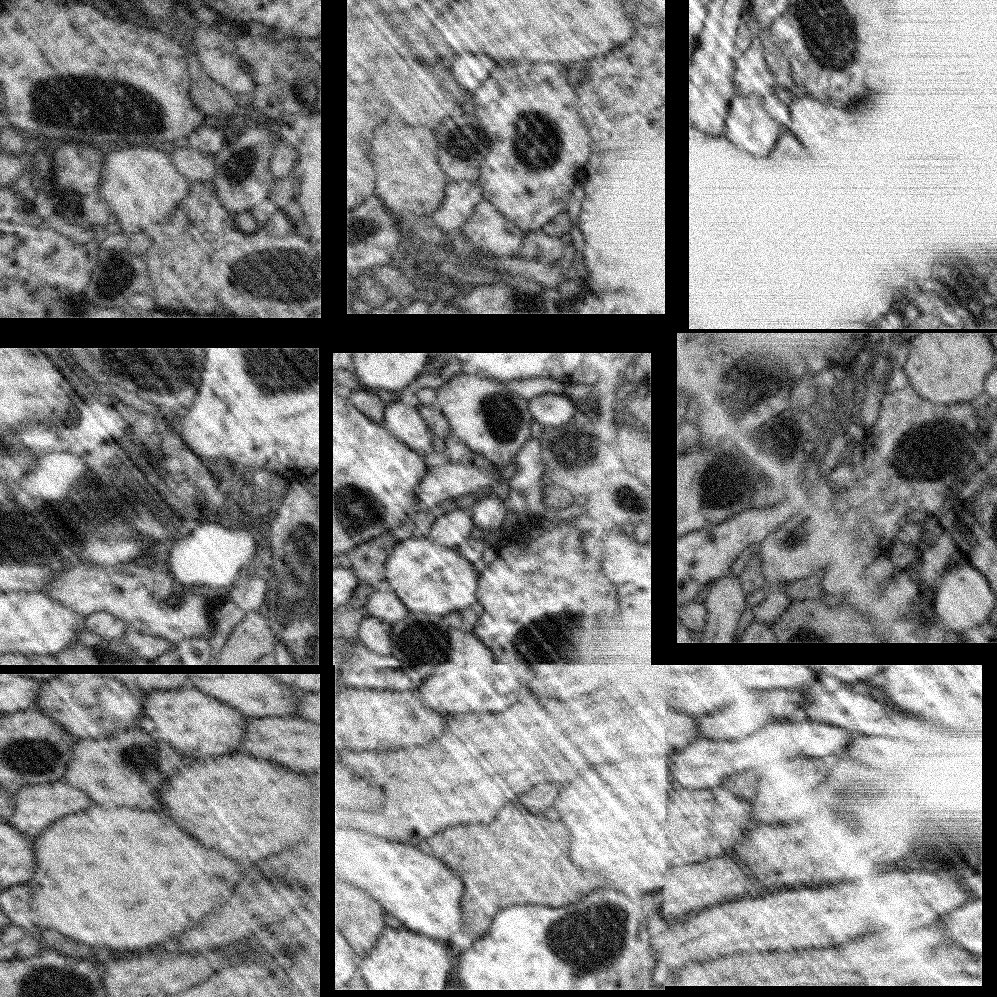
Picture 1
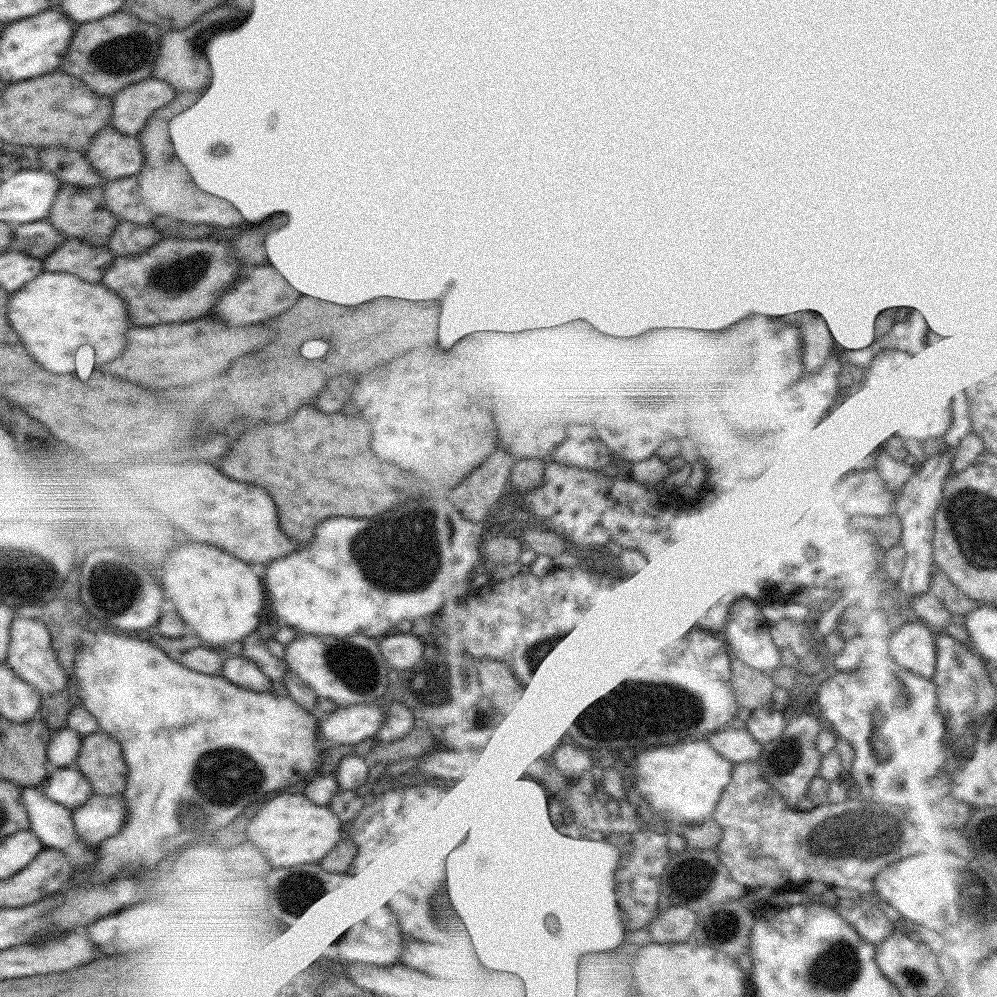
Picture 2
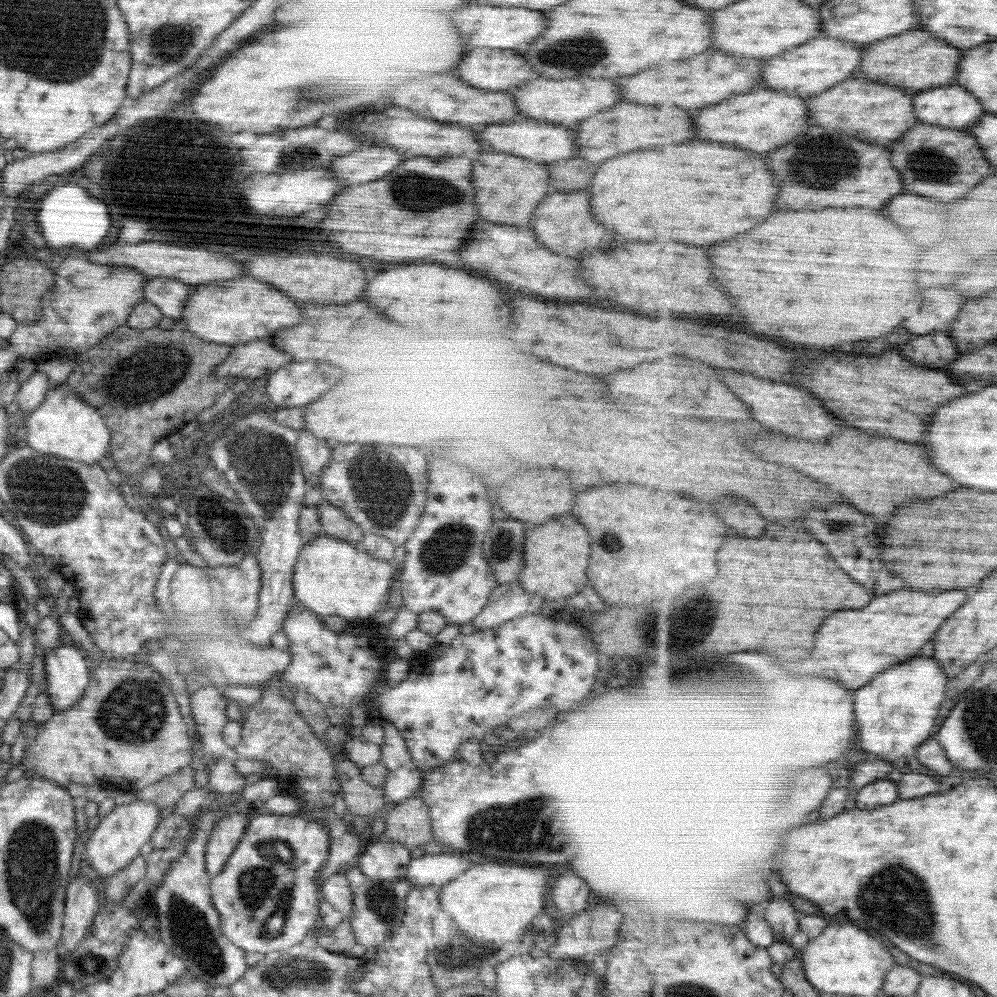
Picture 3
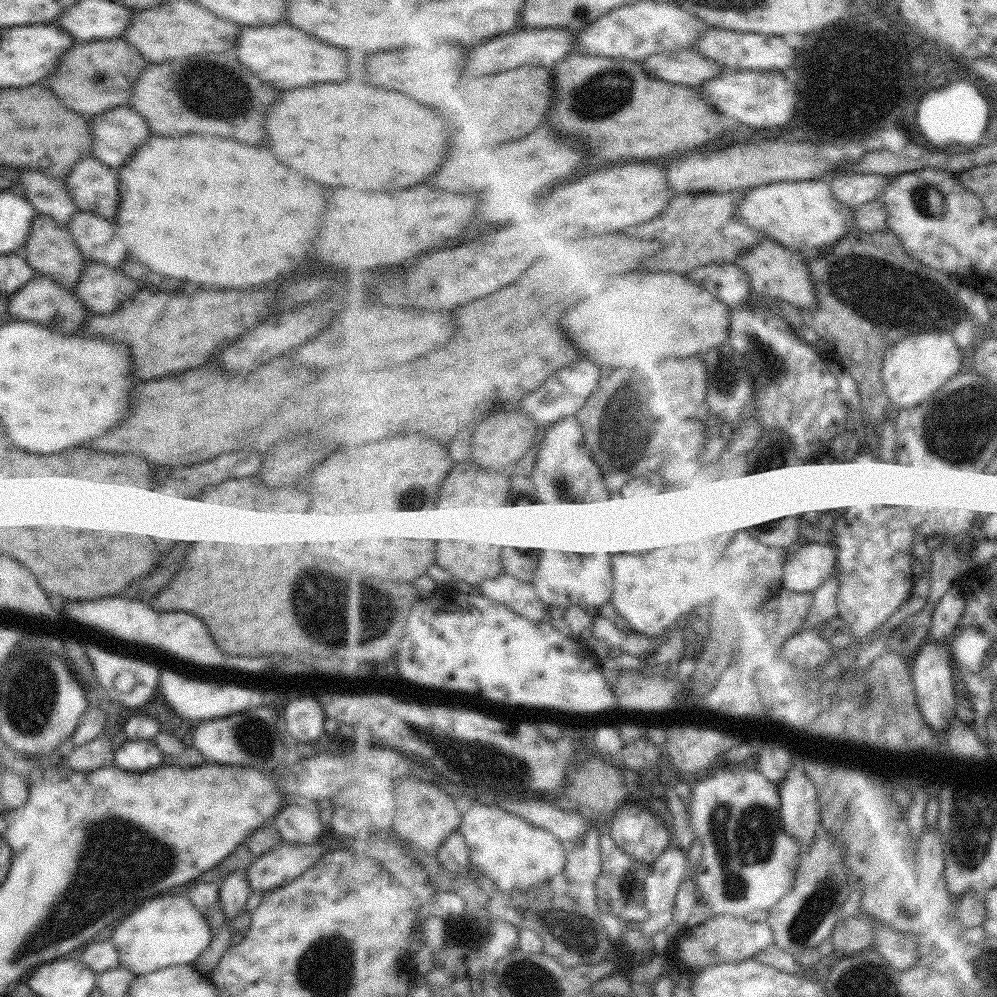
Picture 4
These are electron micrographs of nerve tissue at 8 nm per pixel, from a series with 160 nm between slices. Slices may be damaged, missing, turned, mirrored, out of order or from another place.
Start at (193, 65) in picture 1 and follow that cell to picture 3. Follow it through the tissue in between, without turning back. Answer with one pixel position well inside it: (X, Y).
(408, 822)

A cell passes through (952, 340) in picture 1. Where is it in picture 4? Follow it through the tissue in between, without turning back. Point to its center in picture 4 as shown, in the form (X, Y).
(913, 372)

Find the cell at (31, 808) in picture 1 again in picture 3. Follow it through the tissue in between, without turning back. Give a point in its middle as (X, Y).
(923, 220)

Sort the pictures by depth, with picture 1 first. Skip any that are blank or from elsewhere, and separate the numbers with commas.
1, 2, 3, 4

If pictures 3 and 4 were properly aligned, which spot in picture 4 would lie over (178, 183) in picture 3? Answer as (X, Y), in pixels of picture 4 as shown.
(833, 83)

